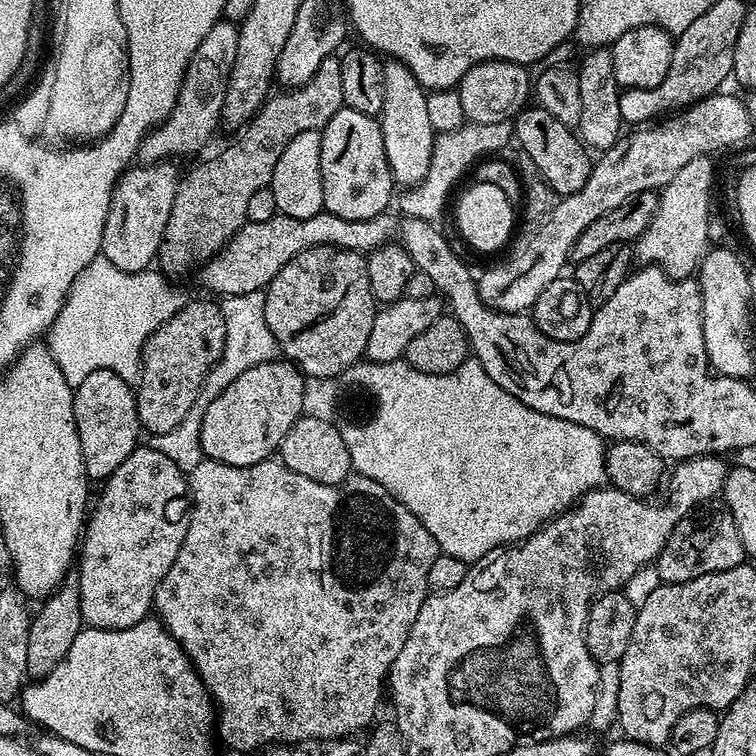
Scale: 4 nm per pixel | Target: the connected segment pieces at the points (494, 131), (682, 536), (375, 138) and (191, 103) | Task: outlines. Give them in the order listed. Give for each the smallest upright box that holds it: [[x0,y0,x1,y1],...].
[[399,122,514,221],[654,506,745,584],[320,107,394,220],[138,18,240,164]]

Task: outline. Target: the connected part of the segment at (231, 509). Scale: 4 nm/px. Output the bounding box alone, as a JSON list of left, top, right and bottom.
[154,458,442,752]

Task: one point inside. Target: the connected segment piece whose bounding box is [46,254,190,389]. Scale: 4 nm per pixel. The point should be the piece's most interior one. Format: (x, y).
(108, 315)

